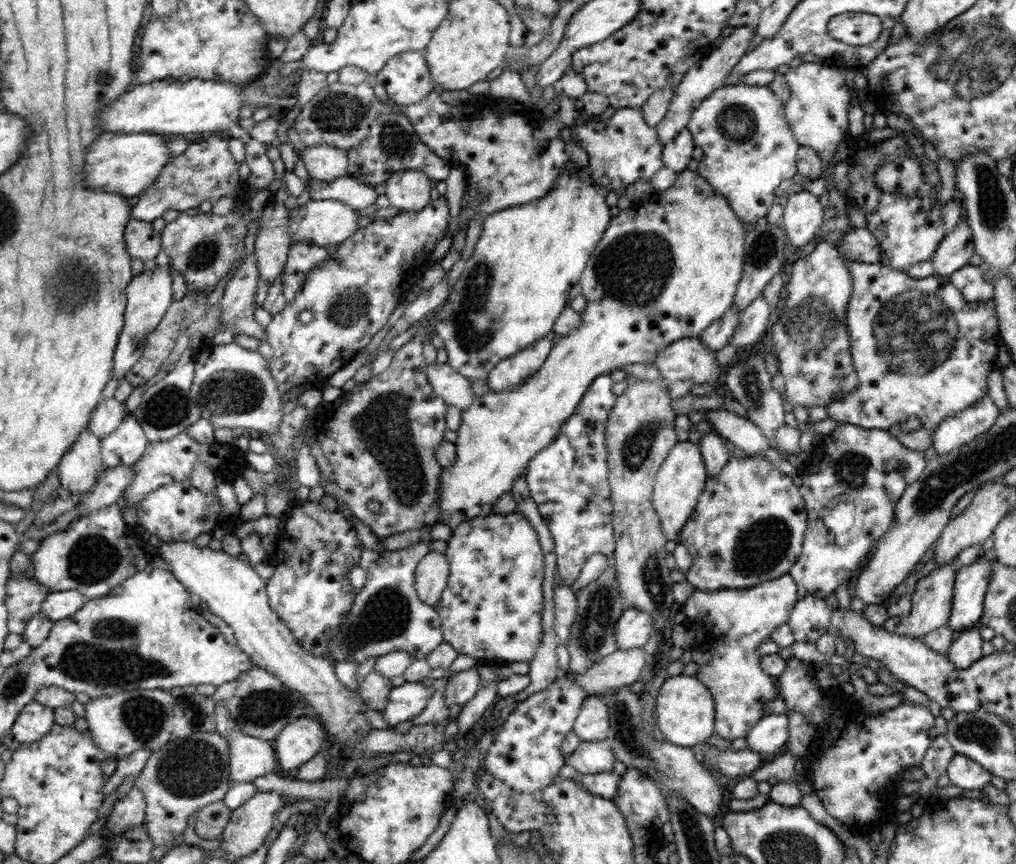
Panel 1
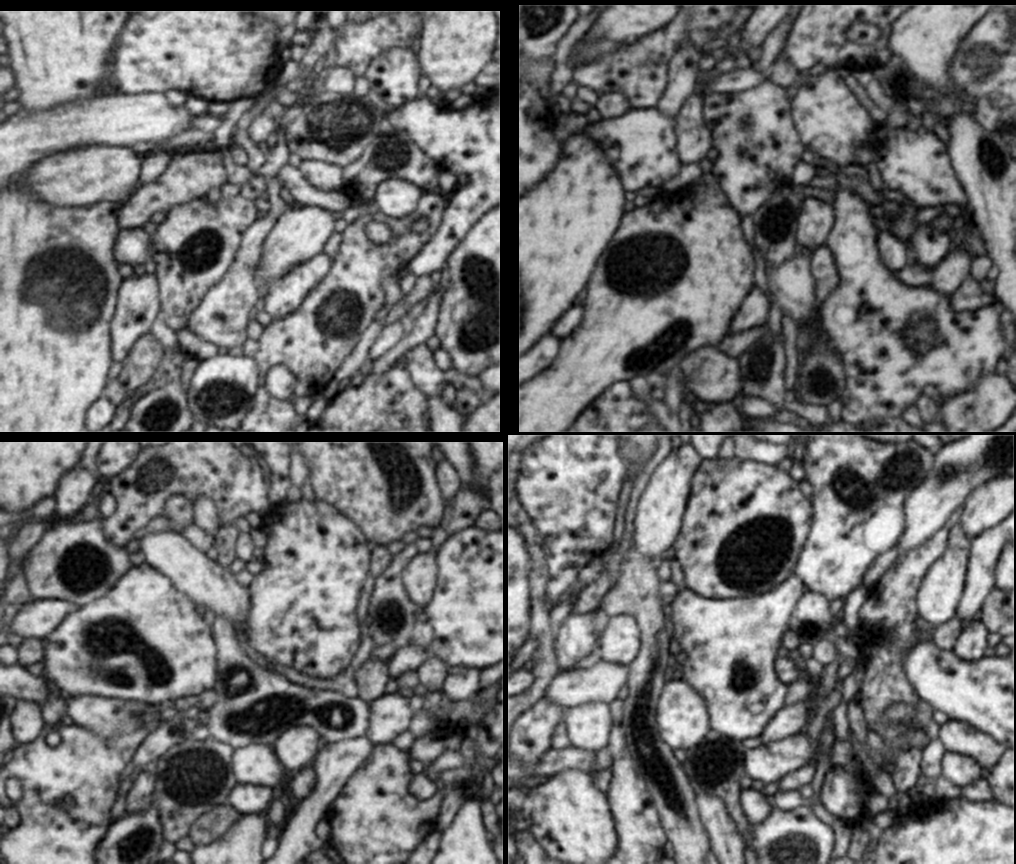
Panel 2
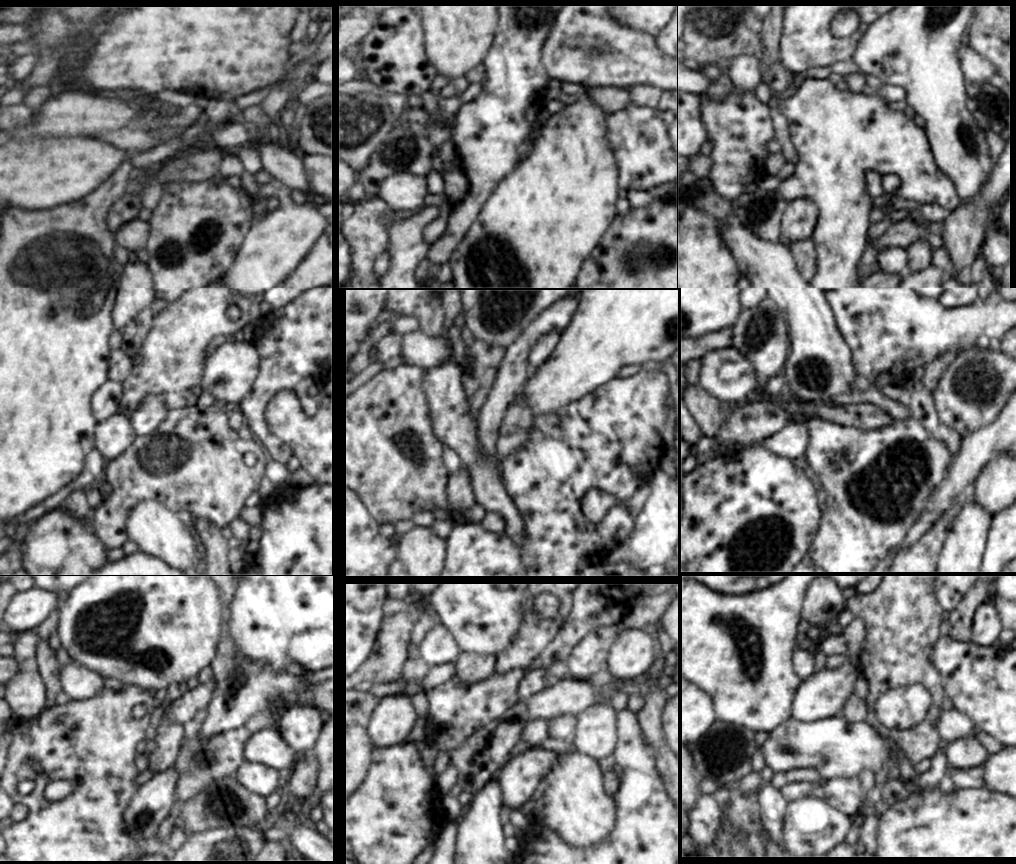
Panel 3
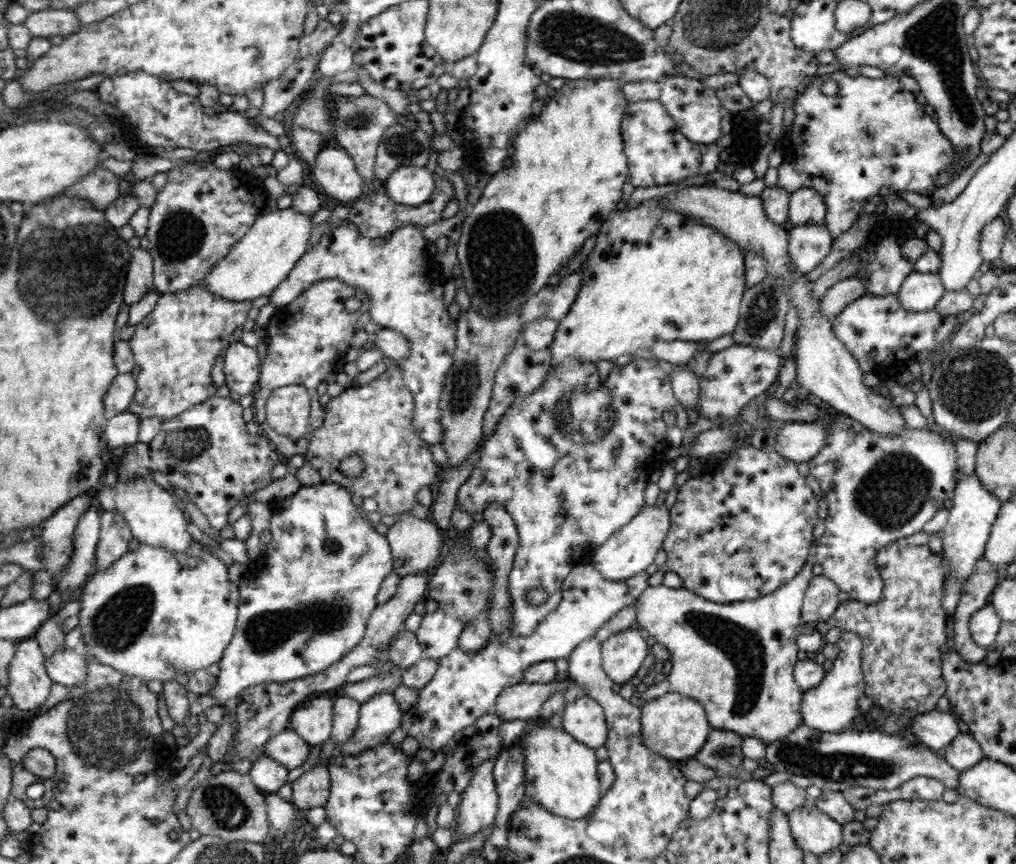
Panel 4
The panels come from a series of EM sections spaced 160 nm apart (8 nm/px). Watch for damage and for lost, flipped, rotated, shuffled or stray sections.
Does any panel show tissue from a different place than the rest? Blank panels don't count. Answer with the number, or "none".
none

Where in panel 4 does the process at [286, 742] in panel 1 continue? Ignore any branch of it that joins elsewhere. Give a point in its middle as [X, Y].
[314, 721]

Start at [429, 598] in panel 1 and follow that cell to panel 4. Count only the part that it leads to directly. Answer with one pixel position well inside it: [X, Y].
[416, 543]

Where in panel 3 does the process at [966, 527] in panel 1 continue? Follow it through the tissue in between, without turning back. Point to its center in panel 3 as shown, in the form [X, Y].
[999, 483]

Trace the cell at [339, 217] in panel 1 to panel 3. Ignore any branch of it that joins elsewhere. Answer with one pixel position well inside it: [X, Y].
[274, 249]

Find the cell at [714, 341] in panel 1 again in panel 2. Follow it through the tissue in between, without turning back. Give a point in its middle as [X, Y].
[754, 312]

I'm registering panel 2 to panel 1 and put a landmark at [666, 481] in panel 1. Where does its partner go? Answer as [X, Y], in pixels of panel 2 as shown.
[663, 484]

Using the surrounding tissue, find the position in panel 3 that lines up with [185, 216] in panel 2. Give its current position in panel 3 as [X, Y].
[186, 211]

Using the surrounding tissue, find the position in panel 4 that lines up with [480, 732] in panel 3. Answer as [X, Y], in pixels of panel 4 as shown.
[473, 724]

